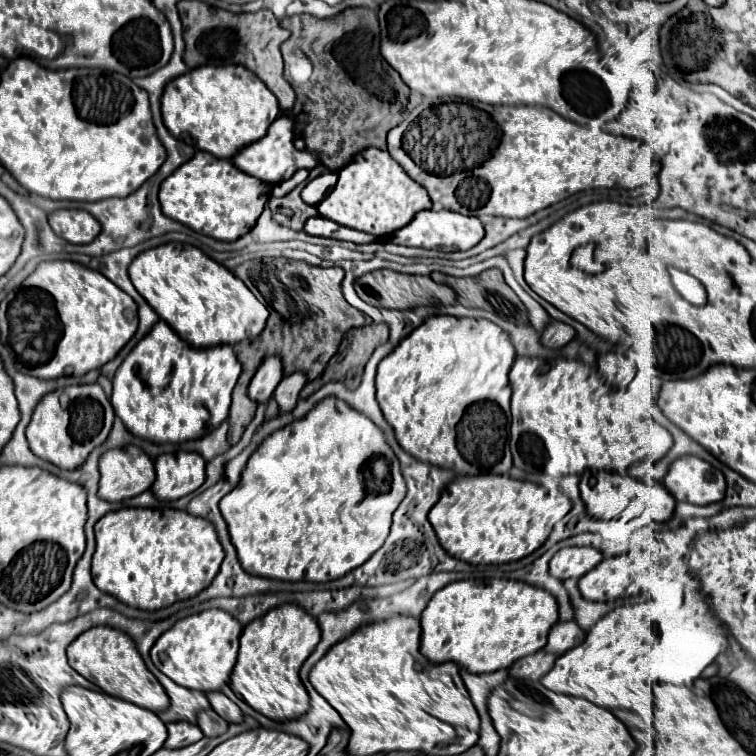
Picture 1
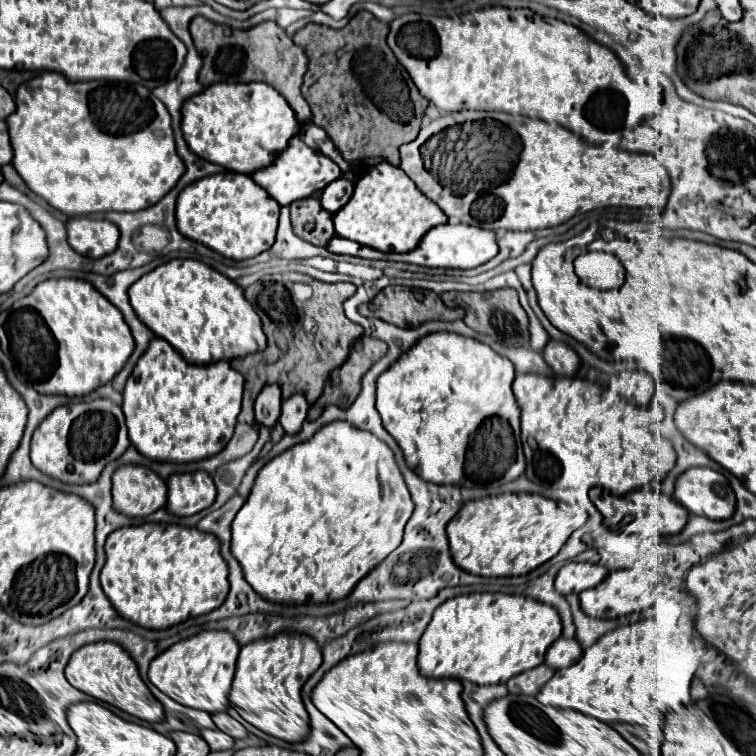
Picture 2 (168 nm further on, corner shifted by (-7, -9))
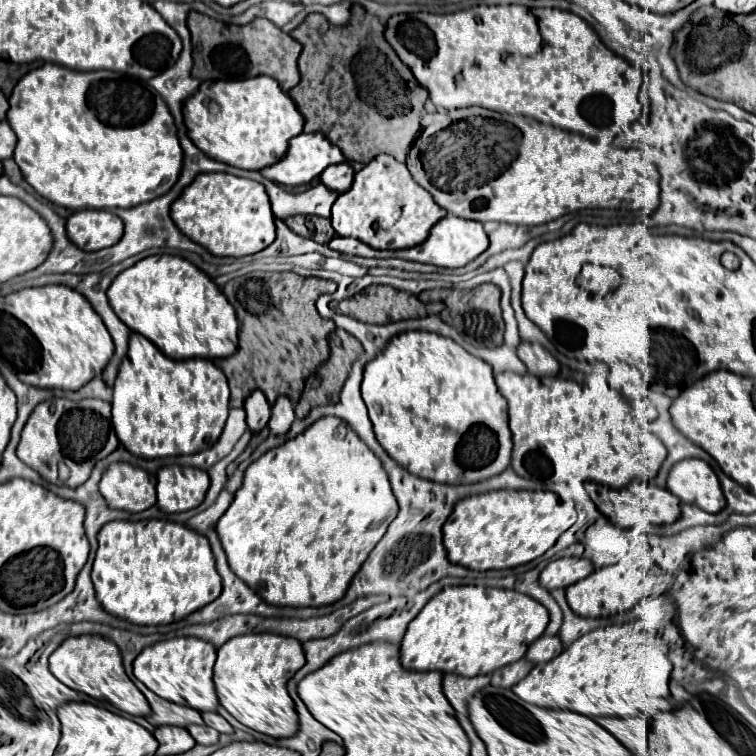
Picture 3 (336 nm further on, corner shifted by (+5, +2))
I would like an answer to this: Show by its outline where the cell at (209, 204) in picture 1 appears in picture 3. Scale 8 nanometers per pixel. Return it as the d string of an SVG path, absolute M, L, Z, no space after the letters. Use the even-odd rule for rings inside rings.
M208 172L188 184L172 202L170 216L184 236L204 246L214 256L246 256L260 252L276 238L274 216L264 186L232 174Z

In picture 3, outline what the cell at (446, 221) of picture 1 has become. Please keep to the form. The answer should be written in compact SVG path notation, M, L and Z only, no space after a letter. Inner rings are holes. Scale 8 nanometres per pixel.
M444 216L442 220L438 220L428 238L414 246L414 248L404 248L404 250L374 250L370 246L366 246L364 242L356 240L356 238L342 238L342 236L334 236L328 242L328 248L344 252L344 254L356 254L356 256L370 256L370 258L404 258L404 260L414 260L414 262L424 262L424 264L434 264L434 266L442 266L442 268L460 268L464 264L468 264L470 260L474 260L478 254L482 254L488 248L488 234L482 228L480 222L472 222L472 220L464 220L464 218L456 218L456 216Z

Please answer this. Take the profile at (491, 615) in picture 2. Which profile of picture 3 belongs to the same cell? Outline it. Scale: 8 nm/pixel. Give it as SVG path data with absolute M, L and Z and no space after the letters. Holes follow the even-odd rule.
M448 586L410 622L400 644L400 662L408 670L438 670L460 676L490 674L524 658L528 646L544 634L548 610L516 590L484 586Z

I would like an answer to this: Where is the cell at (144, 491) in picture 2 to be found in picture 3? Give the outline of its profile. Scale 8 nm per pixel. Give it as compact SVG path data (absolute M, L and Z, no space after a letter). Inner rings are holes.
M116 462L104 472L100 494L112 508L142 512L156 504L156 476L134 464Z

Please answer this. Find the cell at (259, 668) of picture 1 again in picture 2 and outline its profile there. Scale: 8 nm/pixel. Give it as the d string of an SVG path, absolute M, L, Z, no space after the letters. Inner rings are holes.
M278 633L268 639L252 641L240 649L230 691L230 703L256 729L288 743L304 741L310 733L310 719L302 703L300 689L320 667L320 663L320 645L306 635Z

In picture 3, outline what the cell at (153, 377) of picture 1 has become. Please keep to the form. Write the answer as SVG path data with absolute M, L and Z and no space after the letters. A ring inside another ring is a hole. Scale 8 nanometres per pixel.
M134 332L114 382L112 424L120 444L134 456L196 454L218 440L228 418L228 400L228 380L212 360L172 360L150 344L146 336Z

